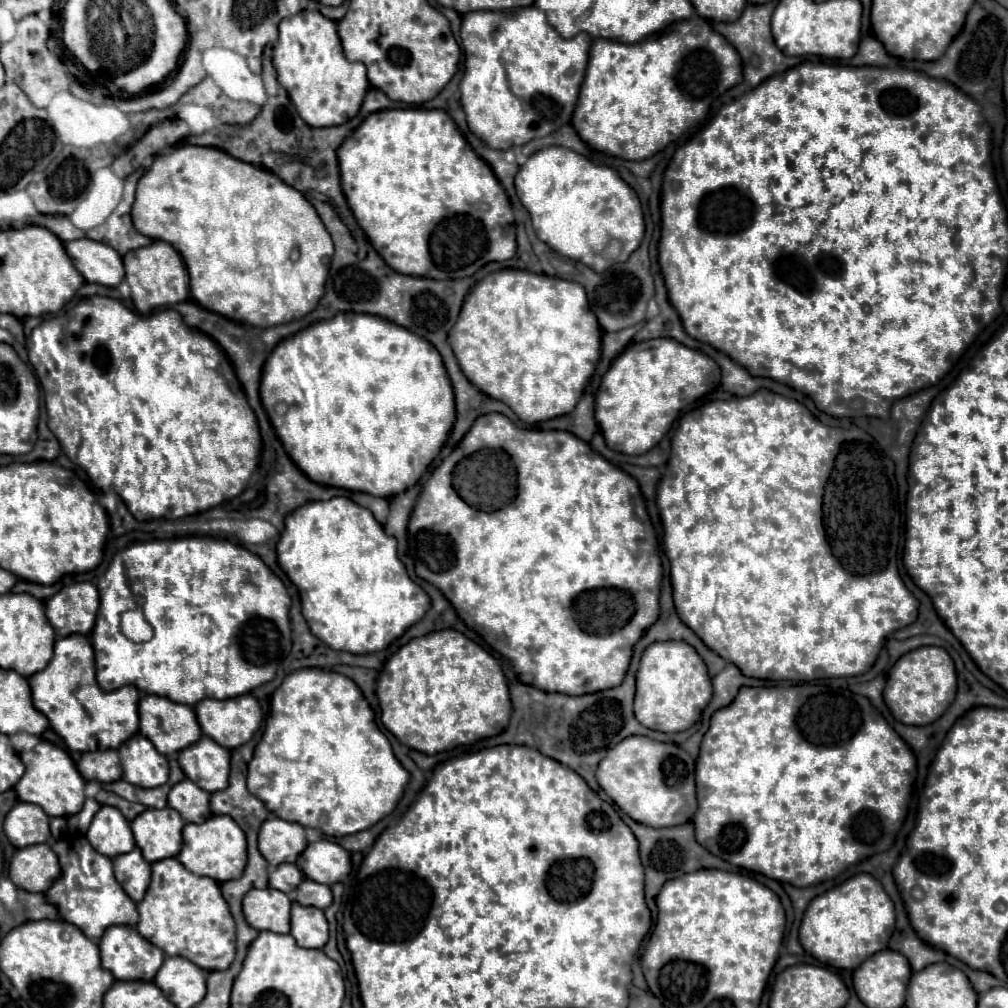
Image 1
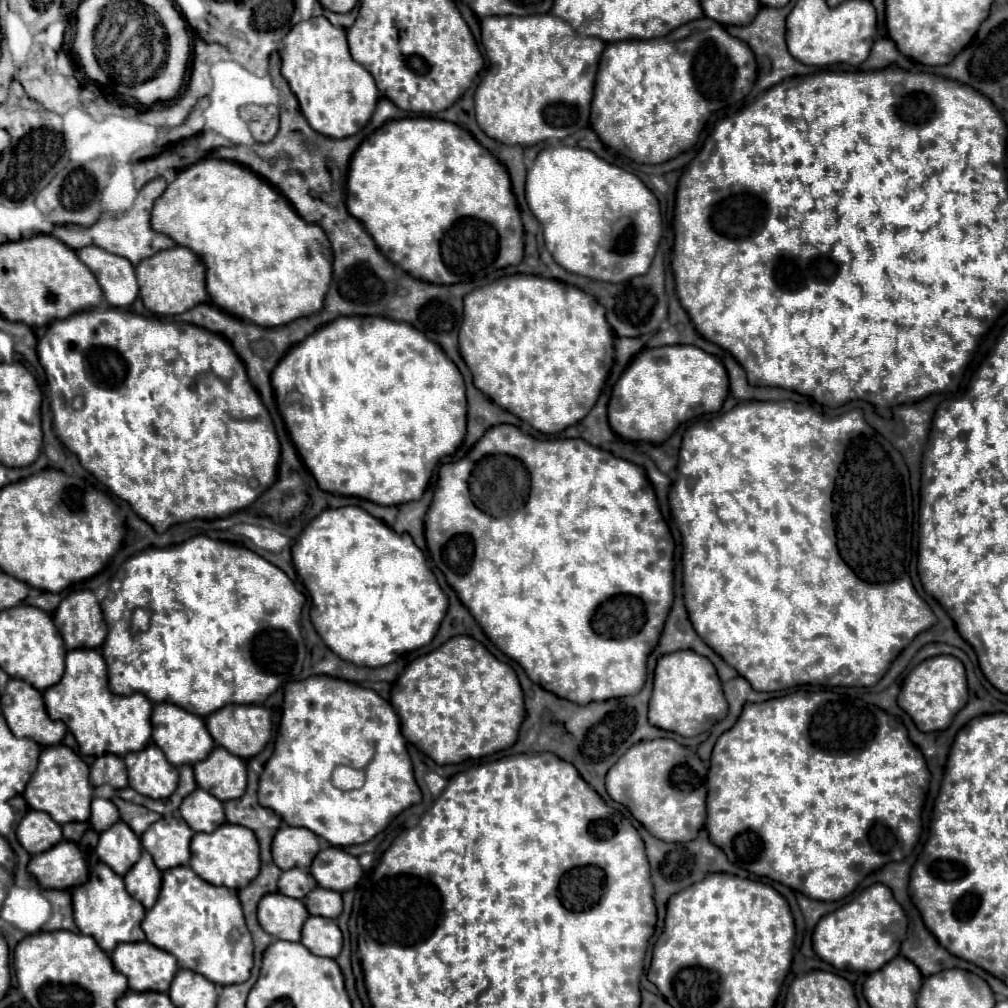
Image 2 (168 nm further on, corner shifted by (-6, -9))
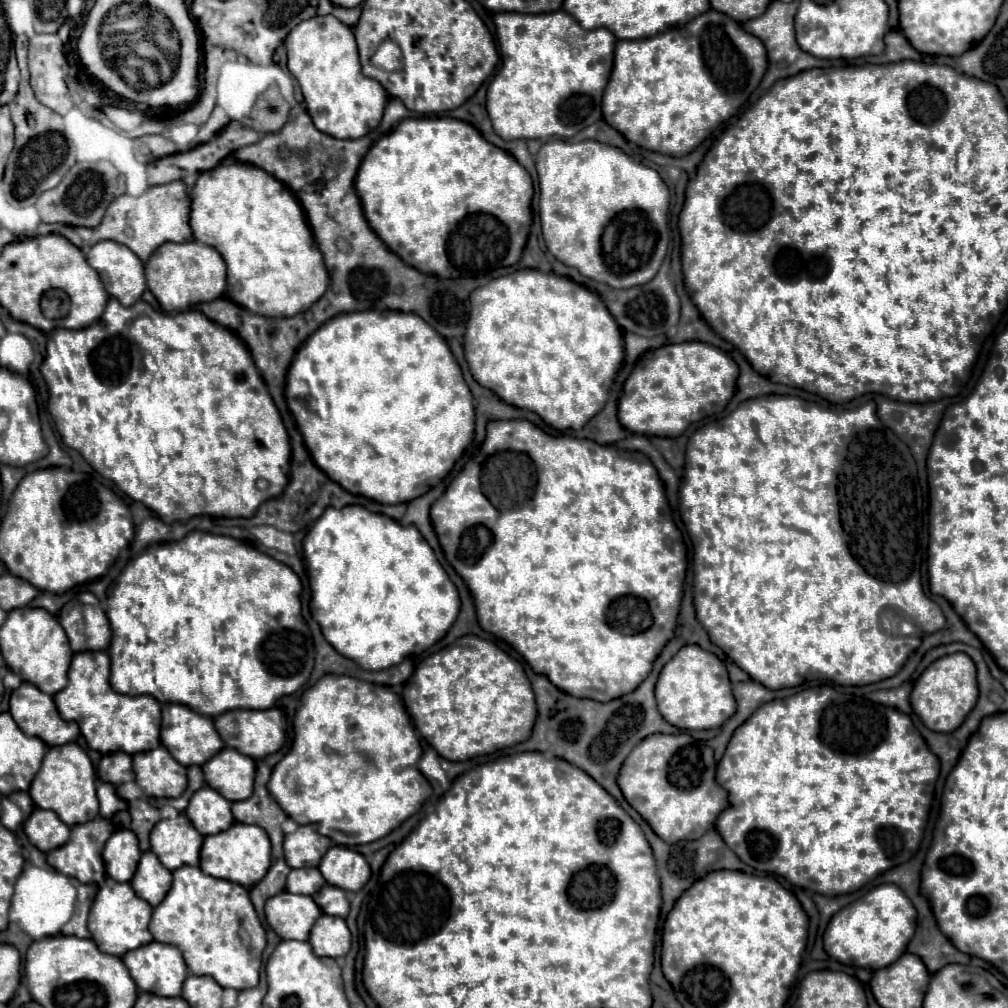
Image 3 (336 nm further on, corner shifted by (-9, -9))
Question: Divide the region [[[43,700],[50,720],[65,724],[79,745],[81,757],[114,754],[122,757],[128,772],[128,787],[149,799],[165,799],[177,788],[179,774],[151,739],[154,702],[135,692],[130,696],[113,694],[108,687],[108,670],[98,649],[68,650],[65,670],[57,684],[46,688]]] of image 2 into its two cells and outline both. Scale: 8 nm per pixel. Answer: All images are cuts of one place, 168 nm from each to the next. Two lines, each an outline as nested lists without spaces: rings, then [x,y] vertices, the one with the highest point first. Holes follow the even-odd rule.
[[[79,648],[68,650],[65,657],[65,670],[57,684],[46,688],[43,700],[50,720],[58,720],[65,724],[79,745],[78,753],[81,757],[101,757],[104,754],[114,754],[125,757],[128,752],[135,752],[150,744],[152,734],[151,716],[154,702],[143,694],[135,692],[130,696],[113,694],[108,687],[108,670],[102,653],[98,649]]]
[[[152,741],[145,748],[123,757],[128,772],[128,787],[149,799],[165,799],[177,788],[179,774],[165,754]]]

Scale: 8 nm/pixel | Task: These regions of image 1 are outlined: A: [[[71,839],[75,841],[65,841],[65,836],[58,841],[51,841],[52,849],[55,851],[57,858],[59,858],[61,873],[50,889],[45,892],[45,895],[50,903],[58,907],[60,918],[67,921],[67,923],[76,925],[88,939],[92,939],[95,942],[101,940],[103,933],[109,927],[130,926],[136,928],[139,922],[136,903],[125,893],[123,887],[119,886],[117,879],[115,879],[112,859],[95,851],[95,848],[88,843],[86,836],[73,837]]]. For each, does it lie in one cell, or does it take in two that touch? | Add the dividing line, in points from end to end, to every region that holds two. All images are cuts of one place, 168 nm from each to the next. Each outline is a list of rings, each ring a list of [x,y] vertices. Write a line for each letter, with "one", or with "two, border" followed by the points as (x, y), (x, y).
A: one

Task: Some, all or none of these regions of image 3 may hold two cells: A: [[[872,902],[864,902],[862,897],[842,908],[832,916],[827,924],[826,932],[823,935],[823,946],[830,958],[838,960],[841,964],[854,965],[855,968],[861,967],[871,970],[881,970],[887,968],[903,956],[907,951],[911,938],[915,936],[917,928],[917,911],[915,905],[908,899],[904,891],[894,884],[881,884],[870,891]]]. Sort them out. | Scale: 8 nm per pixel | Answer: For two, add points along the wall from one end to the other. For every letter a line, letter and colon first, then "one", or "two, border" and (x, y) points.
A: one

